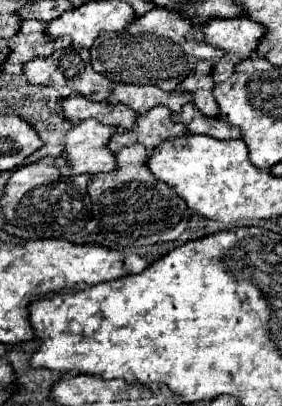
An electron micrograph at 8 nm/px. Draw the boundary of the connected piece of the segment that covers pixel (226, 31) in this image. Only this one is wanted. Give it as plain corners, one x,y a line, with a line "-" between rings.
246,16
240,18
214,18
202,26
204,40
220,46
224,56
214,66
212,80
224,82
234,74
234,66
256,52
256,44
266,36
266,28
258,22
250,22

